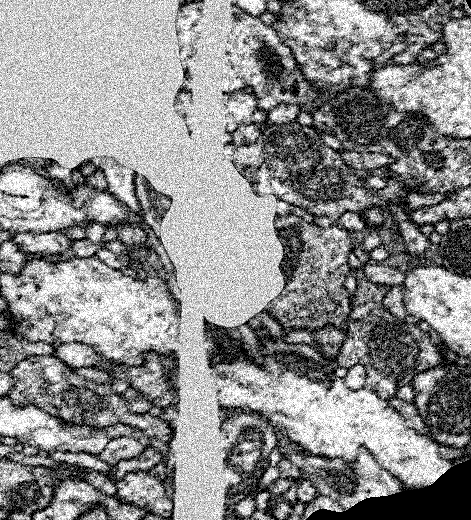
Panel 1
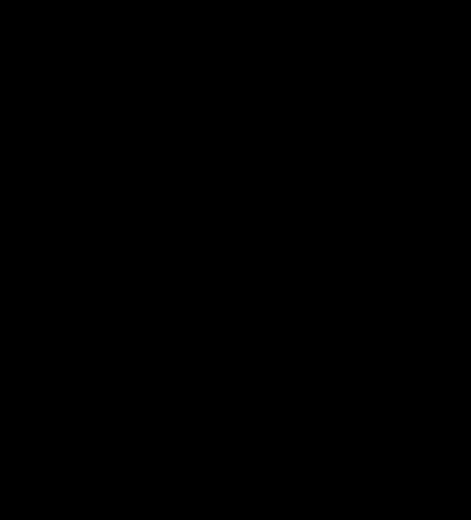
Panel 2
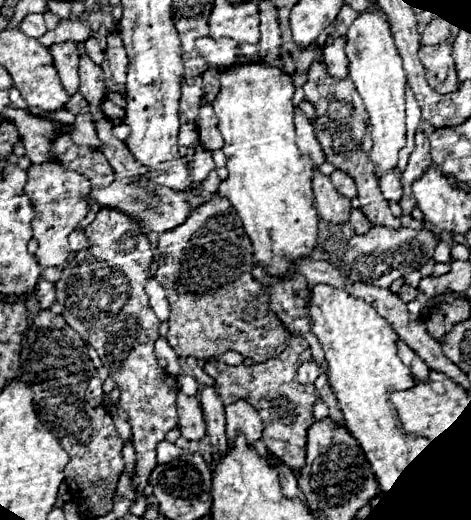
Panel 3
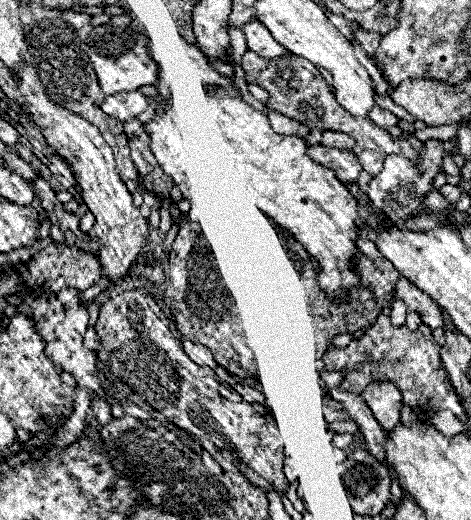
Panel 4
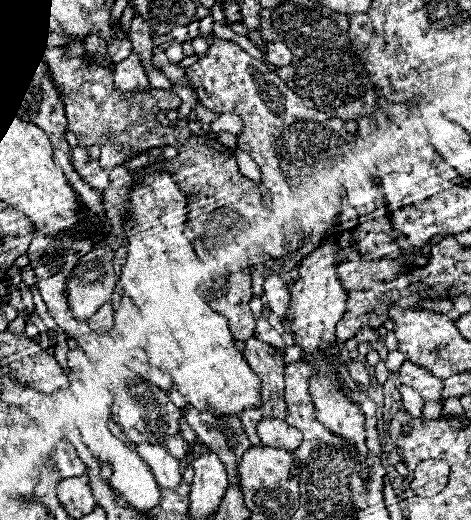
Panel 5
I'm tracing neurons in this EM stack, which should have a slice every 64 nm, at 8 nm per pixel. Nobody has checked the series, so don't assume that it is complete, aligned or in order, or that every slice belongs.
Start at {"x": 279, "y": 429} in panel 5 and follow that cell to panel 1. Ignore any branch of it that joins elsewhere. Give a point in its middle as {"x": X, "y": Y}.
{"x": 12, "y": 259}

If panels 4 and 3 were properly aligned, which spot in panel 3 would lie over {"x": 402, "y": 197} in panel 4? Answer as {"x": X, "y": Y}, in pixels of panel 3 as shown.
{"x": 364, "y": 268}

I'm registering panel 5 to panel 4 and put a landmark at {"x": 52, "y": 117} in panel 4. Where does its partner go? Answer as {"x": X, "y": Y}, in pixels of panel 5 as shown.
{"x": 355, "y": 438}

